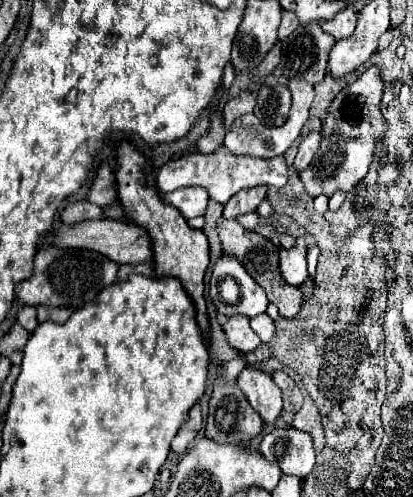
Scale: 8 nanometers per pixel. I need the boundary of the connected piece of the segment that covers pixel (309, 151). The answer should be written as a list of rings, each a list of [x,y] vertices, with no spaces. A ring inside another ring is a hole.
[[[311,132],[311,134],[307,134],[307,136],[301,140],[299,152],[297,152],[295,164],[293,164],[297,172],[303,172],[303,170],[311,164],[313,156],[315,156],[317,150],[319,150],[319,142],[321,142],[321,134],[319,134],[319,132]]]

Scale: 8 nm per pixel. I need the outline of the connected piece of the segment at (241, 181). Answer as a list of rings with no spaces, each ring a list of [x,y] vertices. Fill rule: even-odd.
[[[221,146],[213,154],[187,154],[179,160],[169,160],[167,164],[161,166],[161,172],[157,172],[157,188],[159,192],[167,194],[179,188],[189,188],[189,186],[201,186],[207,190],[209,198],[227,204],[231,196],[235,196],[243,188],[255,188],[255,186],[285,186],[287,182],[287,164],[283,156],[275,156],[269,160],[263,158],[251,158],[251,156],[233,156],[227,152],[225,146]]]

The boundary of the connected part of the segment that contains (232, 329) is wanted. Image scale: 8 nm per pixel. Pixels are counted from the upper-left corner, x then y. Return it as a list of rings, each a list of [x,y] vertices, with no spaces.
[[[231,316],[231,318],[227,318],[223,330],[225,330],[225,338],[227,338],[229,346],[241,354],[249,354],[261,344],[259,336],[249,326],[249,318]]]

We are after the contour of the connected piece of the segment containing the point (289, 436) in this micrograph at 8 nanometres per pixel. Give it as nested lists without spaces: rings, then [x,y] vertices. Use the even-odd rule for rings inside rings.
[[[293,426],[275,428],[267,436],[263,436],[259,450],[267,460],[275,462],[283,474],[291,474],[301,480],[305,480],[315,468],[315,450],[311,436]]]

